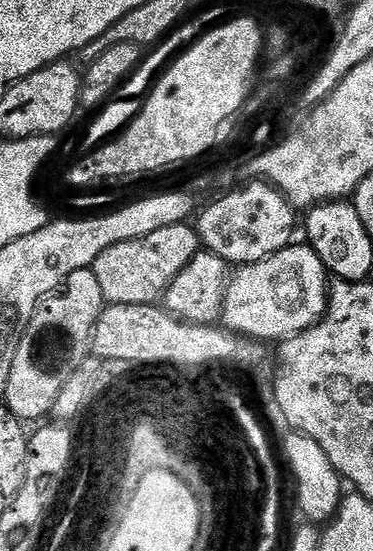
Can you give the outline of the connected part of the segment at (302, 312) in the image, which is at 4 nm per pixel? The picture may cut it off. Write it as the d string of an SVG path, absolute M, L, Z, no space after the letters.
M293 244L282 248L282 252L274 252L274 256L266 256L266 260L239 267L229 277L228 295L224 298L224 307L220 313L223 329L249 340L279 344L284 339L298 336L306 328L322 321L324 313L328 310L330 275L316 249L310 244L303 245Z

